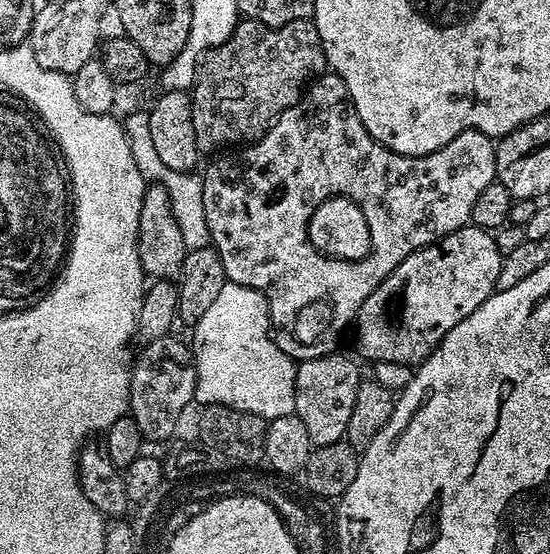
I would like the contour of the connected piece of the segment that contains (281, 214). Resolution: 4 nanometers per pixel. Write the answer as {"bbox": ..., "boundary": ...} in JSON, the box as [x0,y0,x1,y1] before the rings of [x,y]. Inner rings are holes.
{"bbox":[201,71,497,363],"boundary":[[[332,71],[320,74],[301,94],[301,99],[296,101],[287,111],[283,111],[276,121],[269,126],[269,130],[257,141],[246,144],[236,151],[226,152],[221,156],[225,155],[226,157],[211,162],[201,177],[204,214],[207,219],[207,227],[210,229],[212,248],[217,250],[219,259],[223,259],[223,271],[228,280],[239,283],[243,287],[251,287],[265,296],[265,301],[269,304],[269,323],[273,341],[288,357],[292,357],[294,362],[297,363],[322,357],[327,351],[324,340],[317,341],[312,345],[299,343],[299,340],[295,339],[293,324],[303,307],[316,301],[328,301],[333,307],[336,328],[345,329],[348,325],[350,328],[356,322],[359,307],[363,307],[367,295],[371,295],[371,291],[375,291],[375,287],[379,287],[379,283],[383,283],[383,279],[387,279],[387,275],[391,275],[391,271],[395,271],[395,267],[399,267],[399,263],[403,263],[403,259],[407,259],[407,255],[411,255],[417,249],[425,249],[429,245],[434,245],[436,241],[441,241],[457,229],[470,224],[469,216],[471,215],[471,207],[475,207],[475,199],[479,199],[483,187],[487,187],[497,176],[497,146],[494,138],[474,129],[468,129],[465,133],[460,133],[458,137],[451,139],[451,143],[447,143],[439,151],[428,153],[422,157],[408,157],[379,144],[367,131],[367,127],[363,127],[363,123],[355,111],[355,103],[351,99],[351,91],[347,91],[347,83],[343,83],[343,79]],[[329,197],[349,197],[362,209],[363,215],[366,216],[367,223],[370,225],[371,235],[370,253],[365,258],[358,261],[343,261],[339,258],[328,257],[309,242],[308,223],[312,213]]]}

